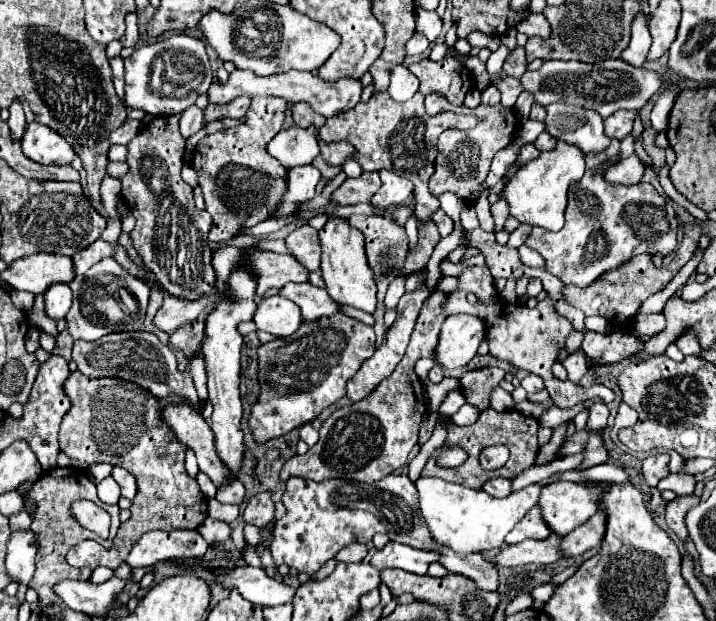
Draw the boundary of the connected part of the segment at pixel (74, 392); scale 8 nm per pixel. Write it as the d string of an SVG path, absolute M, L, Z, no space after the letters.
M71 373L69 375L69 399L71 399L71 409L67 413L67 417L61 423L59 429L59 449L73 461L73 465L83 467L83 465L93 465L93 463L109 463L109 465L119 465L125 467L127 471L131 471L137 479L137 495L133 499L131 505L131 517L129 521L121 523L113 545L109 549L101 547L94 540L85 540L75 547L69 549L67 553L67 563L71 567L89 567L95 569L99 565L109 567L109 569L117 569L125 557L129 555L133 543L137 543L137 539L153 529L161 529L161 531L173 531L173 529L197 529L205 517L207 517L207 501L205 495L199 491L199 485L195 479L191 479L185 471L185 451L187 447L175 437L173 429L165 423L161 409L167 403L187 403L185 399L181 399L179 395L169 395L169 397L155 397L149 395L149 391L145 391L143 387L137 387L137 383L129 383L125 379L111 379L111 377L103 377L103 379L89 379L81 373Z

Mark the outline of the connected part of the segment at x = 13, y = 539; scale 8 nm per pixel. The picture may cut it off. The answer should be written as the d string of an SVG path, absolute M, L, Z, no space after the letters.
M31 529L13 531L7 543L7 571L17 581L27 585L35 573L35 539Z

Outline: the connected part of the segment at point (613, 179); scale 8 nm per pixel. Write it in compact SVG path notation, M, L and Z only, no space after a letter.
M631 155L627 159L623 159L623 163L617 163L613 165L611 169L607 169L605 173L605 179L609 183L621 183L621 185L635 185L641 181L645 173L645 163L637 157L637 155Z

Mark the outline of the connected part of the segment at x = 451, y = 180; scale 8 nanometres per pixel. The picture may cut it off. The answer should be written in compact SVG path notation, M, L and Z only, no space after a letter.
M429 93L425 97L425 109L429 115L437 115L443 111L465 111L465 113L473 113L473 115L483 117L483 121L471 131L445 129L439 135L439 143L437 143L439 153L435 159L435 173L429 179L429 191L435 195L451 191L463 201L471 201L471 199L473 199L473 203L479 201L479 197L485 191L485 177L489 173L495 153L499 149L507 147L515 135L515 113L511 109L505 109L503 105L501 105L501 117L499 117L499 109L495 105L479 105L477 109L469 111L463 105L461 107L451 105L441 93Z

